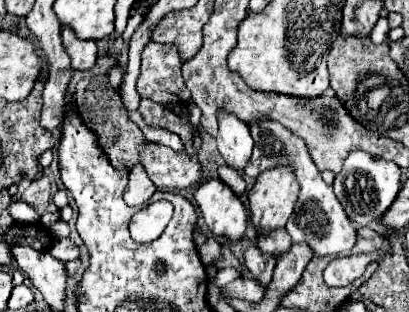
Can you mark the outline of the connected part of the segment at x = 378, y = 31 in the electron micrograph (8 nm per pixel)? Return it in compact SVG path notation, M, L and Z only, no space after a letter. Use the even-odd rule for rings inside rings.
M379 18L378 22L375 24L370 38L374 44L380 44L388 39L389 25L387 18Z

